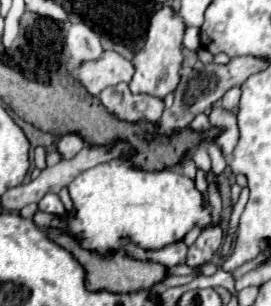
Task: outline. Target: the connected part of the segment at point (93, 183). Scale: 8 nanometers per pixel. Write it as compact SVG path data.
M118 158L78 174L68 190L78 212L76 220L68 216L72 236L80 238L84 246L92 246L92 250L118 250L126 242L156 250L180 242L194 224L210 226L210 206L202 206L194 182L172 168L146 172Z

